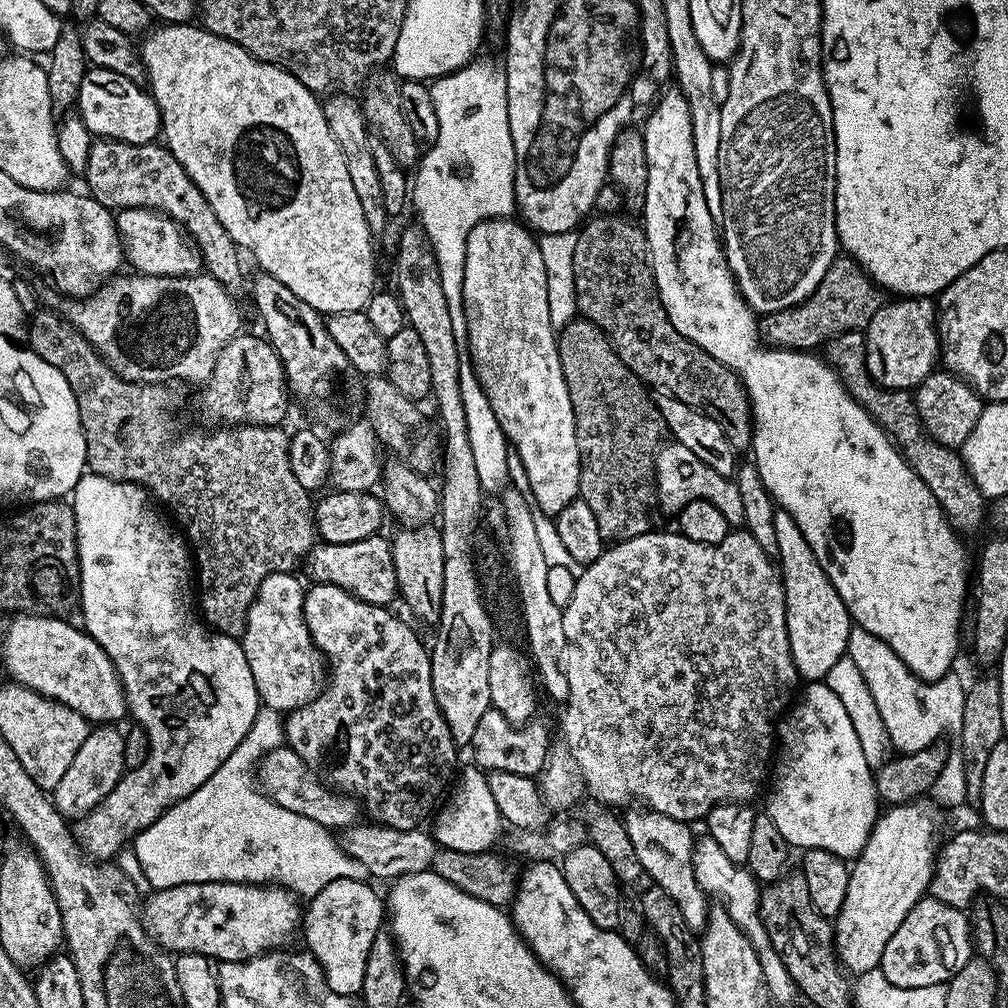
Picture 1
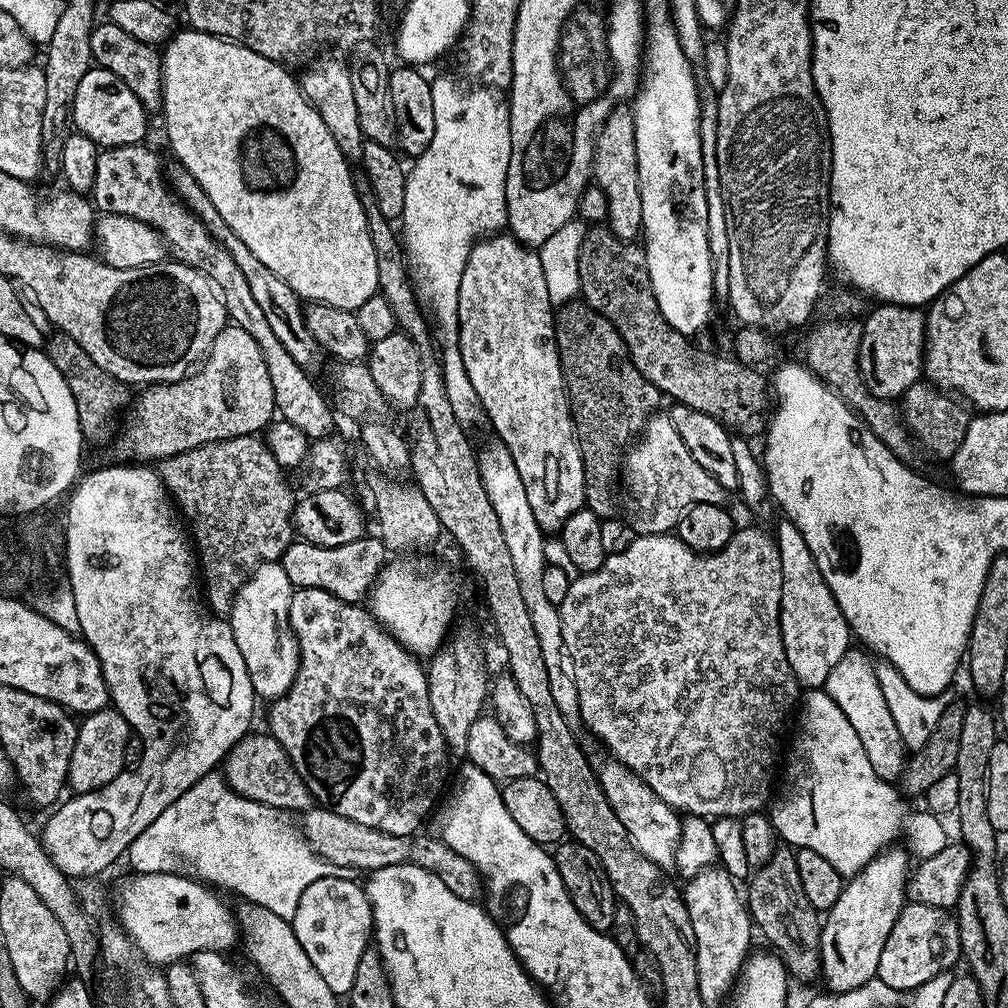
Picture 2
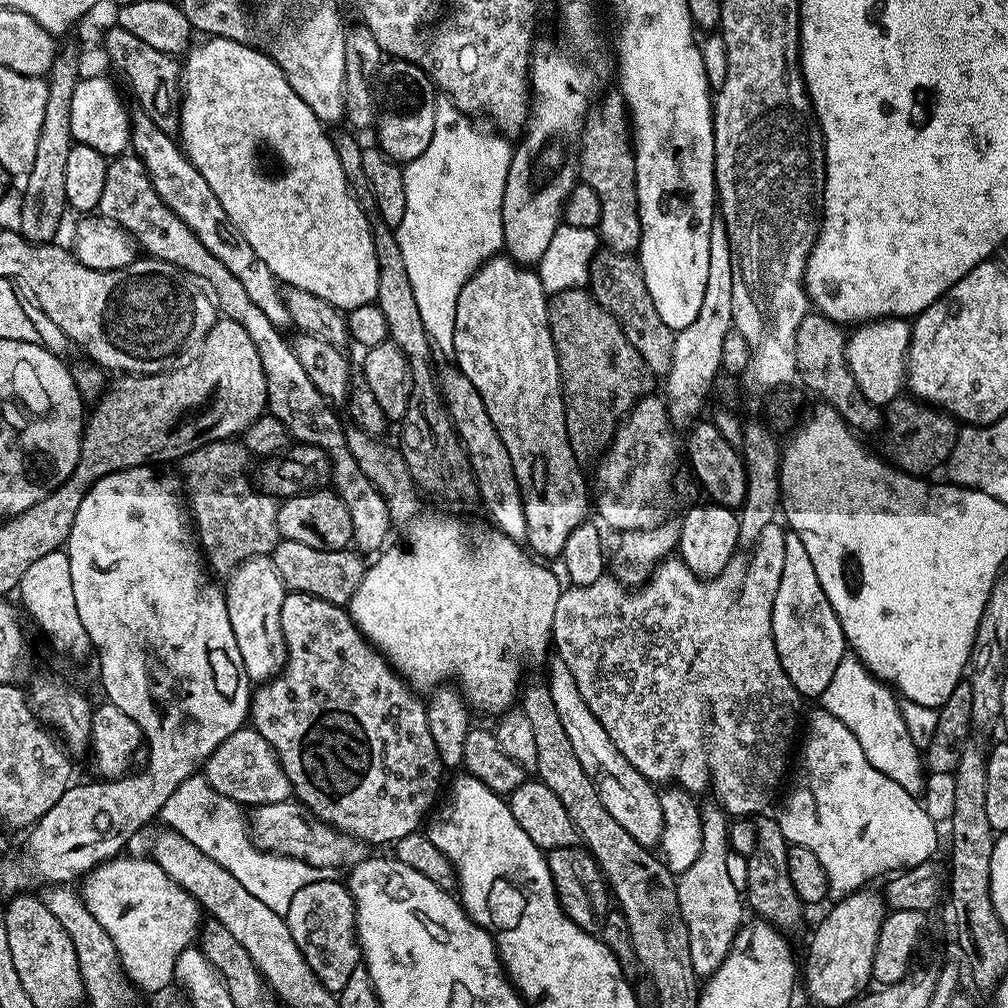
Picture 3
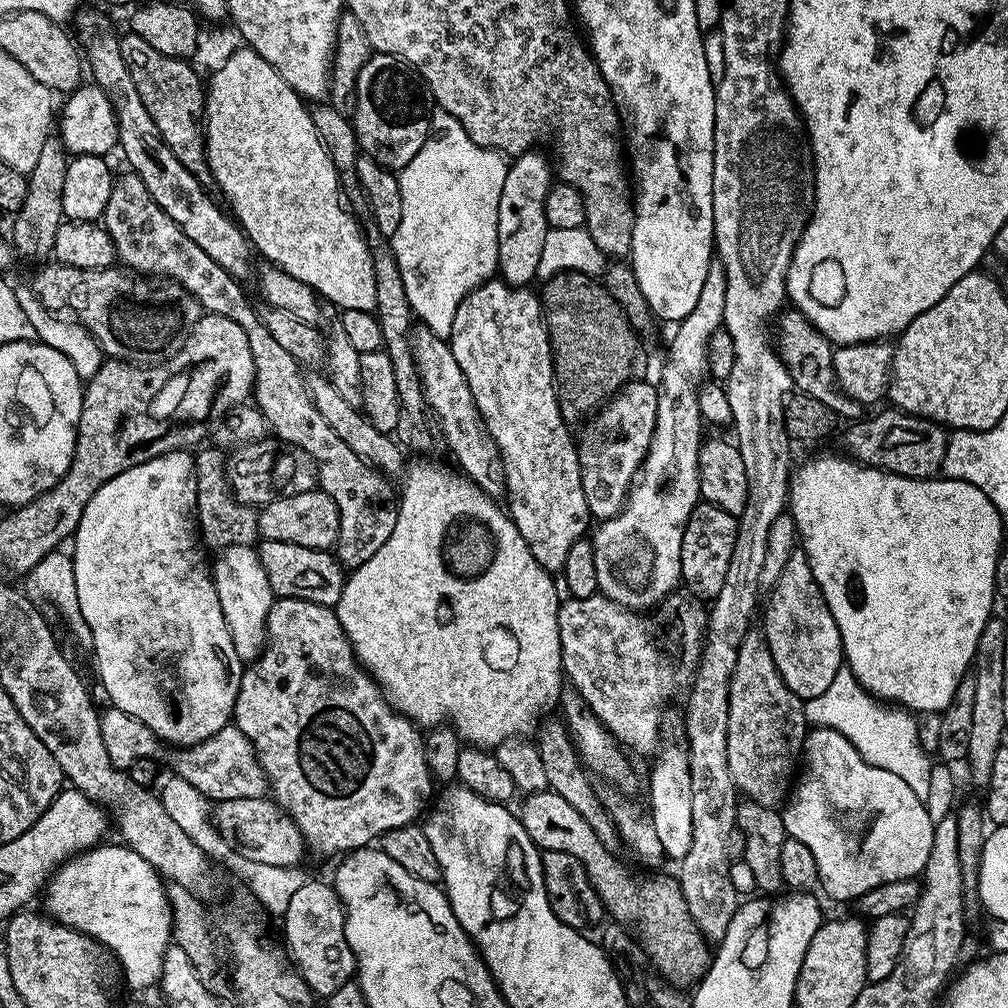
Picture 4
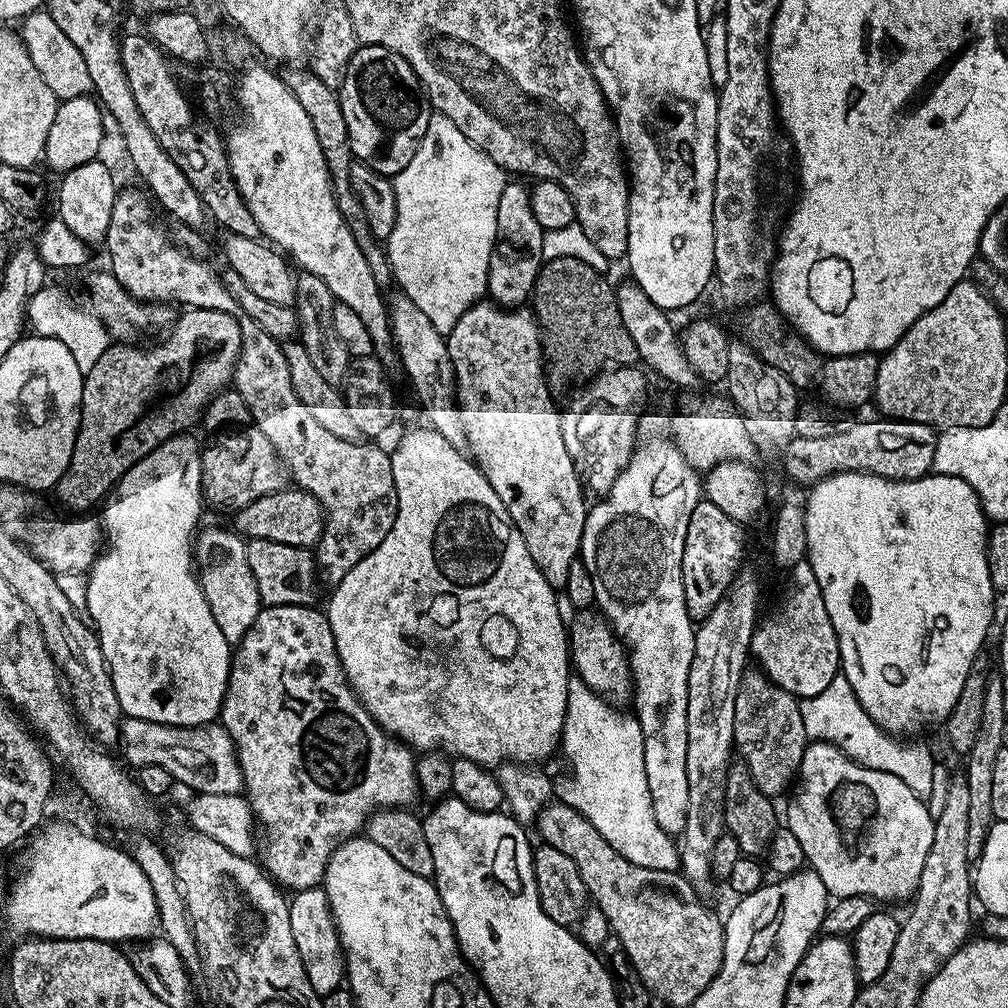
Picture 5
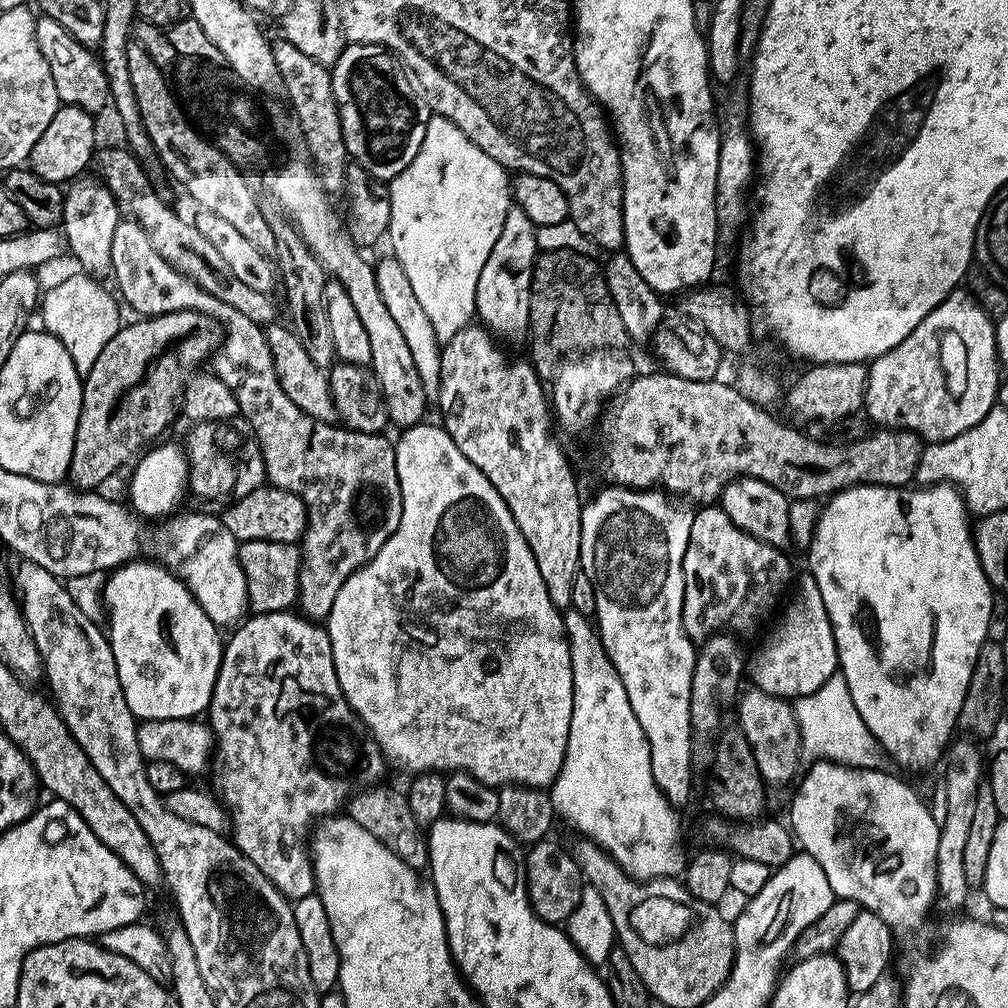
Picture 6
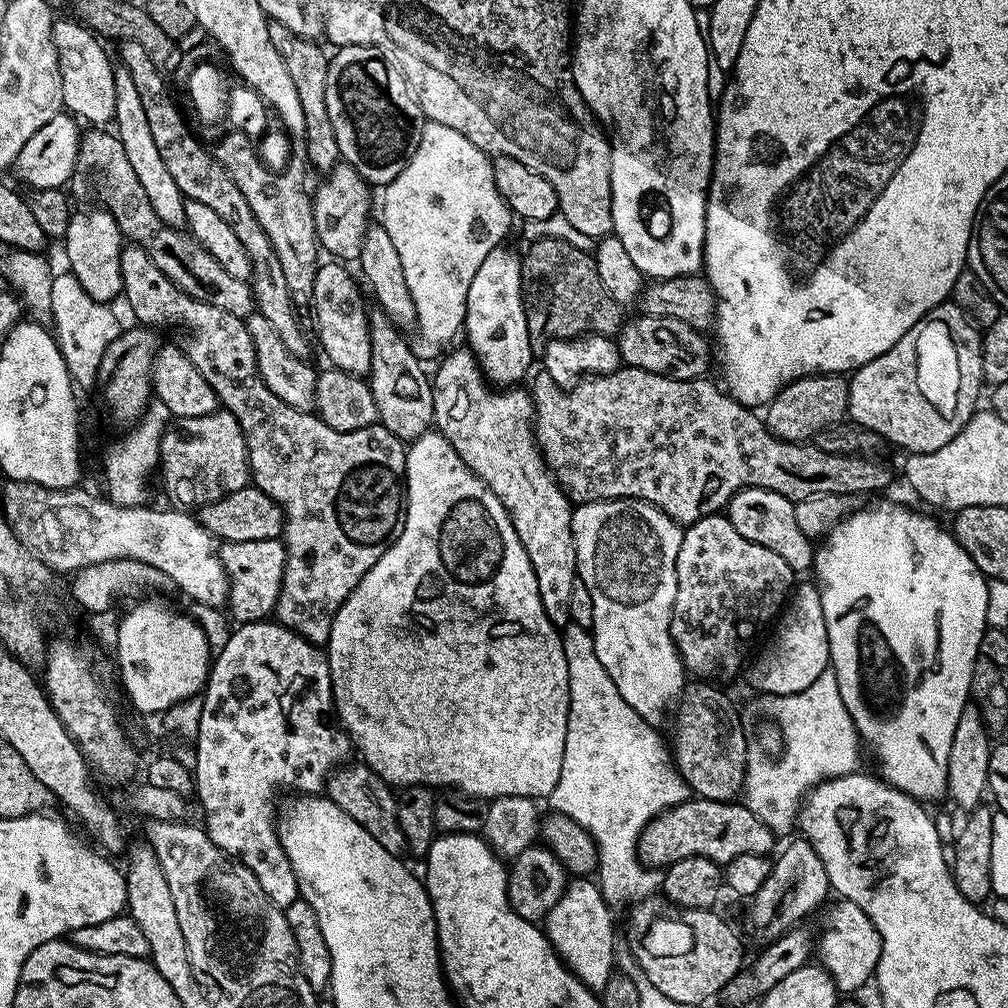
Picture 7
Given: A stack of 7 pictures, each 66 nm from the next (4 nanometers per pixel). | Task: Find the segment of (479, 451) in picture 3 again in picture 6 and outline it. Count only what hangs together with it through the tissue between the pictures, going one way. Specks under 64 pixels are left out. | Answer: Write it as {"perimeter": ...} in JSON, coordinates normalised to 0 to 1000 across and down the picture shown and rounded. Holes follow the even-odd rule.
{"perimeter":[[[382,252],[377,259],[372,259],[375,292],[379,292],[379,300],[383,308],[391,314],[395,327],[399,327],[403,335],[403,343],[407,343],[407,352],[411,355],[411,364],[415,367],[415,375],[419,375],[419,383],[427,395],[437,392],[437,372],[438,359],[437,358],[438,338],[433,336],[431,323],[427,323],[427,315],[423,315],[423,308],[415,301],[411,287],[407,285],[407,276],[403,276],[403,268],[394,260],[393,255]]]}

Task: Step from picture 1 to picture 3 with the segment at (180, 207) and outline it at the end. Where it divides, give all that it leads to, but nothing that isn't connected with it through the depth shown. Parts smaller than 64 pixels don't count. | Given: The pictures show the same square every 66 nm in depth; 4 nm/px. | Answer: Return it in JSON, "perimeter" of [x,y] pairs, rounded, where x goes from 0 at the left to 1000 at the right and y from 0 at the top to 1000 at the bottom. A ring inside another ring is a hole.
{"perimeter":[[[120,153],[108,158],[104,187],[101,188],[97,210],[98,213],[109,216],[109,220],[124,226],[137,239],[138,245],[142,249],[143,246],[147,249],[144,251],[150,257],[169,260],[172,264],[187,270],[205,283],[212,295],[215,307],[225,316],[236,319],[240,323],[240,327],[244,327],[244,331],[248,331],[248,339],[252,339],[252,347],[256,347],[256,355],[260,355],[260,367],[264,371],[265,408],[269,412],[275,413],[283,421],[291,438],[299,440],[311,440],[325,450],[326,456],[329,457],[328,483],[339,494],[339,498],[343,498],[343,502],[347,506],[349,540],[358,549],[376,549],[386,539],[385,527],[390,527],[391,521],[379,490],[369,481],[367,474],[363,474],[363,470],[359,470],[351,450],[347,450],[345,439],[341,434],[342,426],[337,425],[336,415],[329,410],[331,408],[330,402],[322,397],[320,391],[312,383],[312,379],[308,379],[308,371],[304,371],[304,367],[300,367],[300,359],[296,359],[293,344],[287,338],[286,341],[282,338],[283,330],[274,325],[272,319],[268,319],[268,315],[264,315],[264,312],[260,312],[260,308],[256,308],[256,304],[252,304],[252,300],[244,293],[244,287],[240,285],[240,280],[236,280],[236,276],[232,276],[232,272],[228,272],[228,268],[224,268],[224,264],[220,264],[220,260],[216,260],[216,256],[212,256],[212,252],[208,252],[208,248],[204,248],[204,244],[200,244],[200,240],[196,240],[196,232],[192,232],[192,228],[188,228],[188,224],[185,224],[185,220],[181,220],[181,216],[177,216],[177,212],[173,212],[173,208],[169,208],[169,204],[165,204],[165,201],[157,194],[145,165],[136,154]]]}

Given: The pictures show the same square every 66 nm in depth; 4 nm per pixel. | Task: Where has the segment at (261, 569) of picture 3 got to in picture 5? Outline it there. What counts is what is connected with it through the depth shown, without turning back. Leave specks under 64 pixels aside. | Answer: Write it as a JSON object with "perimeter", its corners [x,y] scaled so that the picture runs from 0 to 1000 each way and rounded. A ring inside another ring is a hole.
{"perimeter":[[[206,524],[201,528],[202,525],[192,536],[196,574],[204,589],[204,597],[208,597],[208,609],[212,609],[212,617],[216,617],[216,625],[220,625],[226,639],[233,641],[244,625],[248,625],[252,613],[256,613],[260,589],[248,565],[245,539],[233,527],[225,528],[222,524]]]}

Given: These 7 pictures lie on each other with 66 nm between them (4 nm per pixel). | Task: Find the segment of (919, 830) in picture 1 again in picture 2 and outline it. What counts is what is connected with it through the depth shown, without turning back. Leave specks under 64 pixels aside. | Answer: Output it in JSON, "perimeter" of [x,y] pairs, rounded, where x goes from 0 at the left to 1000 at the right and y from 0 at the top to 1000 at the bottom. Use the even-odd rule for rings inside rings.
{"perimeter":[[[885,839],[868,849],[850,869],[838,876],[835,887],[831,887],[831,895],[822,901],[813,919],[813,968],[817,972],[817,980],[822,985],[833,985],[847,982],[864,971],[869,970],[871,950],[875,950],[875,938],[879,938],[879,931],[891,911],[891,907],[899,896],[899,882],[903,868],[902,846],[896,840]]]}

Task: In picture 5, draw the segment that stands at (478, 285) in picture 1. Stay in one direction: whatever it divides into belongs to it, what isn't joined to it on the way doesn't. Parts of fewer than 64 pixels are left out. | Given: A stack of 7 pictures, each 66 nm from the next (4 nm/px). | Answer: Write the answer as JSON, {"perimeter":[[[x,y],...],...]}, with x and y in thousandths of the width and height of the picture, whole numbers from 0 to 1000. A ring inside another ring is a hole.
{"perimeter":[[[474,300],[469,306],[462,308],[462,312],[458,312],[458,315],[454,315],[450,327],[443,330],[442,333],[446,359],[448,360],[448,365],[452,368],[452,395],[456,406],[456,417],[460,421],[462,444],[466,449],[467,455],[471,457],[476,467],[479,468],[481,474],[486,478],[486,482],[490,482],[490,490],[494,490],[494,494],[498,494],[498,498],[502,502],[506,514],[514,522],[518,534],[522,534],[522,546],[526,546],[534,565],[538,565],[538,573],[542,573],[542,577],[546,577],[548,583],[559,585],[565,570],[565,562],[575,551],[575,535],[579,529],[584,505],[584,501],[582,499],[579,500],[581,488],[575,479],[573,470],[569,466],[569,458],[562,446],[562,438],[558,438],[557,406],[555,404],[552,405],[551,399],[548,398],[548,389],[544,386],[546,378],[542,372],[540,348],[536,345],[536,325],[532,321],[531,313],[520,304],[498,306],[491,300],[480,301]]]}

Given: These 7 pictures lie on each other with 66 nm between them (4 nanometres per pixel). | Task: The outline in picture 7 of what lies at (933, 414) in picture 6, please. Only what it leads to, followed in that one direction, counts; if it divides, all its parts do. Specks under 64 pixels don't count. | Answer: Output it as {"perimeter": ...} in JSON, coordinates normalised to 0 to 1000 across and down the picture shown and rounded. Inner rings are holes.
{"perimeter":[[[946,300],[932,302],[915,314],[879,351],[859,359],[844,370],[841,386],[841,413],[844,420],[854,421],[858,429],[877,434],[882,441],[898,444],[898,449],[926,448],[938,442],[946,431],[950,431],[962,419],[970,407],[972,384],[977,384],[974,363],[974,333],[969,322]]]}

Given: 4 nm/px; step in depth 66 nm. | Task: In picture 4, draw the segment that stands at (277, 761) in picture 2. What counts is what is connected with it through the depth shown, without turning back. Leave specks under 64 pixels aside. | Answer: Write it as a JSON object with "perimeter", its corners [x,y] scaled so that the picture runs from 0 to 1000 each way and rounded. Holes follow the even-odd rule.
{"perimeter":[[[226,717],[214,728],[208,728],[199,738],[190,738],[187,742],[176,741],[167,750],[171,757],[170,765],[188,776],[194,784],[207,795],[217,796],[224,793],[256,792],[267,785],[266,769],[256,756],[250,735],[236,724],[233,717]]]}

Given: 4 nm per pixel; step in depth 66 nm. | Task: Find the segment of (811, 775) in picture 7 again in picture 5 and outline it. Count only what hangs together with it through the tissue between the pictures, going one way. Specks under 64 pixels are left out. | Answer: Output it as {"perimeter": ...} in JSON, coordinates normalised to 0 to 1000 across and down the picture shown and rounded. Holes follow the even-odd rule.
{"perimeter":[[[830,669],[827,677],[815,685],[811,690],[799,690],[794,694],[796,704],[796,720],[800,720],[803,735],[817,734],[835,744],[848,758],[854,758],[863,764],[875,764],[879,768],[887,768],[887,772],[895,772],[911,793],[920,795],[926,783],[926,765],[930,754],[925,750],[925,743],[918,738],[892,738],[886,727],[872,722],[855,704],[855,696],[851,696],[851,688],[843,681],[843,677],[835,669]]]}

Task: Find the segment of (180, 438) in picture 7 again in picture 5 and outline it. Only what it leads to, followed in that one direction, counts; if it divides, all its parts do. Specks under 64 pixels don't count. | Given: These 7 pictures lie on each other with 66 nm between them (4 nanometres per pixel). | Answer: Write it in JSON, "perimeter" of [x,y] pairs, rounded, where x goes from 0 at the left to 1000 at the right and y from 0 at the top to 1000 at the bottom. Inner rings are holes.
{"perimeter":[[[242,423],[237,427],[226,427],[215,433],[218,433],[215,437],[201,441],[198,450],[202,496],[205,499],[210,499],[214,504],[237,506],[248,502],[248,498],[264,490],[280,488],[287,483],[286,466],[278,457],[268,435],[264,435],[260,427],[252,423]]]}

